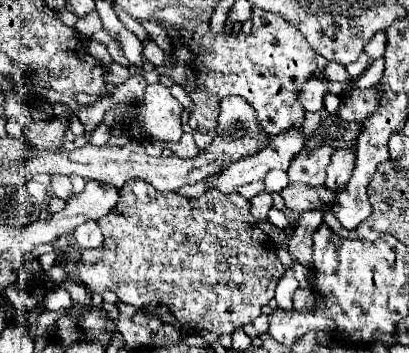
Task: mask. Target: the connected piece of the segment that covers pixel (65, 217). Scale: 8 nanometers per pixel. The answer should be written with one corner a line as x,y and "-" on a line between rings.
86,182
84,192
70,196
64,210
58,214
52,214
48,218
48,234
46,238
54,240
62,234
72,232
76,226
80,226
86,220
98,220
104,214
110,212
110,208
118,202
118,190
108,184
100,182

